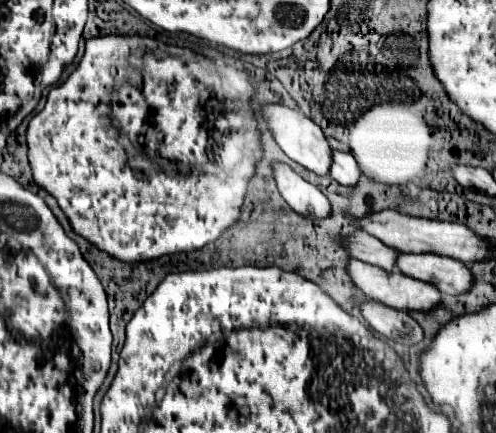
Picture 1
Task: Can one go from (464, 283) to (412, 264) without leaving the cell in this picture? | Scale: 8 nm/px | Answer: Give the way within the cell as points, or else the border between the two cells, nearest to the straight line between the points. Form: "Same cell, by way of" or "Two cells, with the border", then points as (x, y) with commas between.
Same cell, by way of (438, 272)

